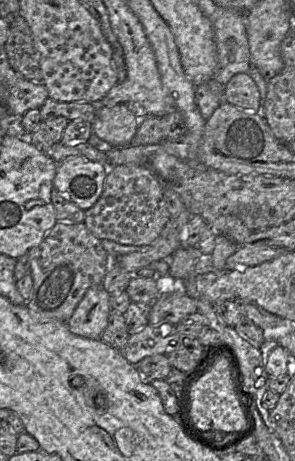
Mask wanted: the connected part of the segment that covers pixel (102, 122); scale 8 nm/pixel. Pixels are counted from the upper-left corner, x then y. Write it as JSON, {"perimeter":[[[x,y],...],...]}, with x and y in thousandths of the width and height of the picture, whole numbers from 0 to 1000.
{"perimeter":[[[427,226],[339,234],[308,265],[312,284],[383,321],[437,317],[468,269],[471,254]]]}

